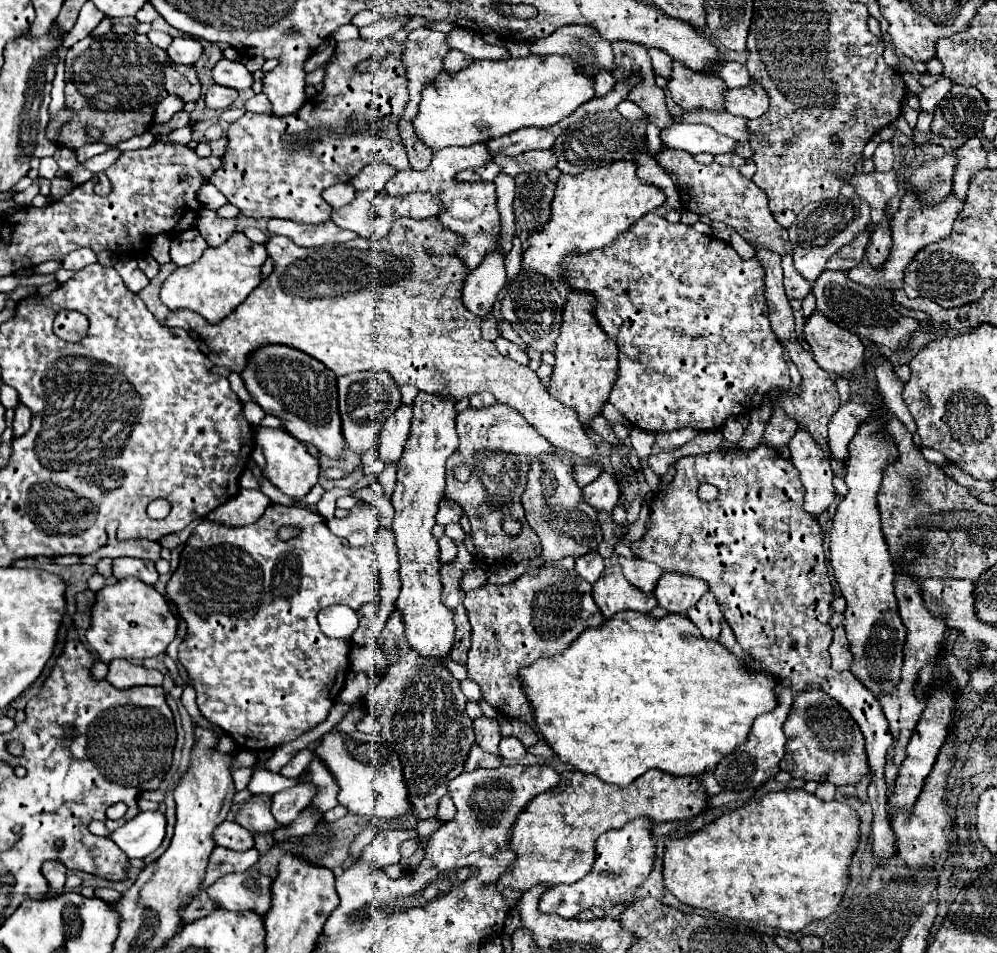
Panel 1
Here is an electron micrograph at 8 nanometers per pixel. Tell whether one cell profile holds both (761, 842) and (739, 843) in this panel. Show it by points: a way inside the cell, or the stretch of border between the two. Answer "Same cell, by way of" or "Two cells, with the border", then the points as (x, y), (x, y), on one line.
Same cell, by way of (747, 849)

